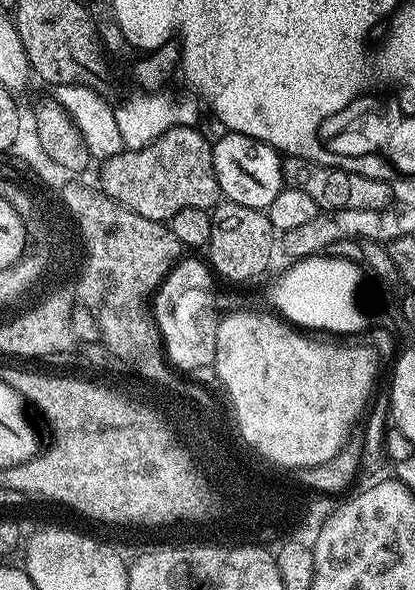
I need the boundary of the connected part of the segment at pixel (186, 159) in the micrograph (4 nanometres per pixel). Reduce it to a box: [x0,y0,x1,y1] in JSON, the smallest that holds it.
[98,126,222,221]

